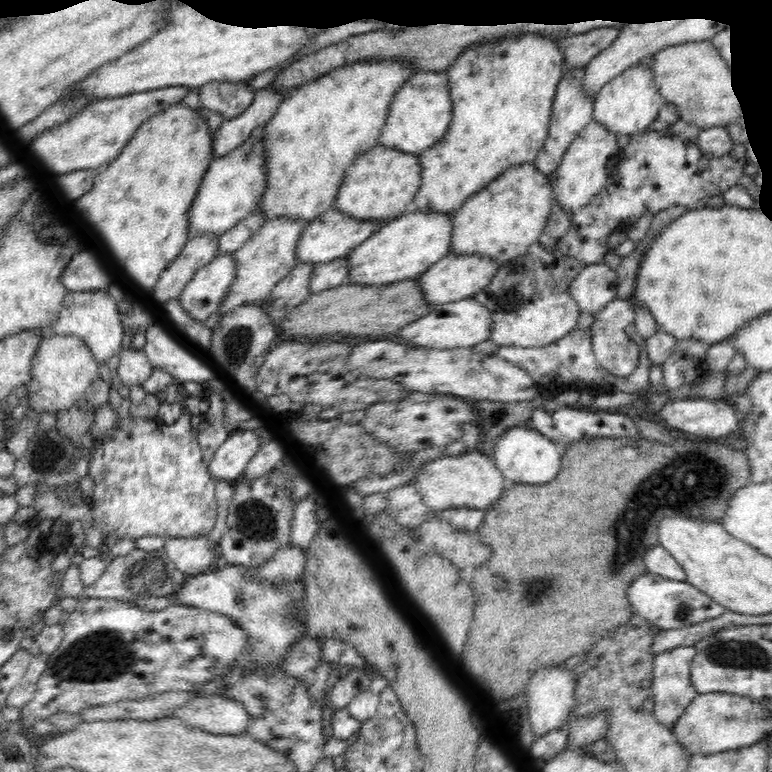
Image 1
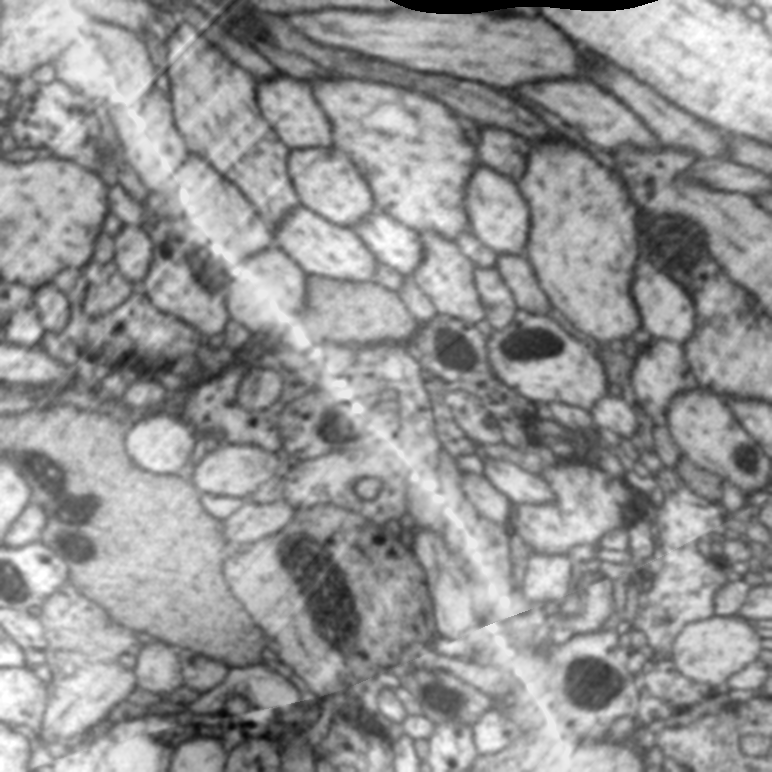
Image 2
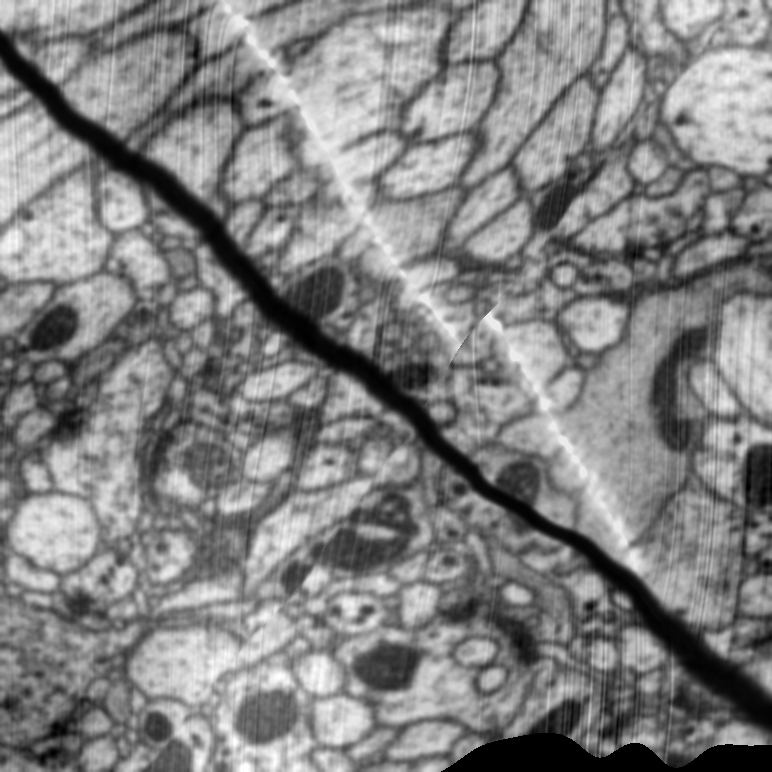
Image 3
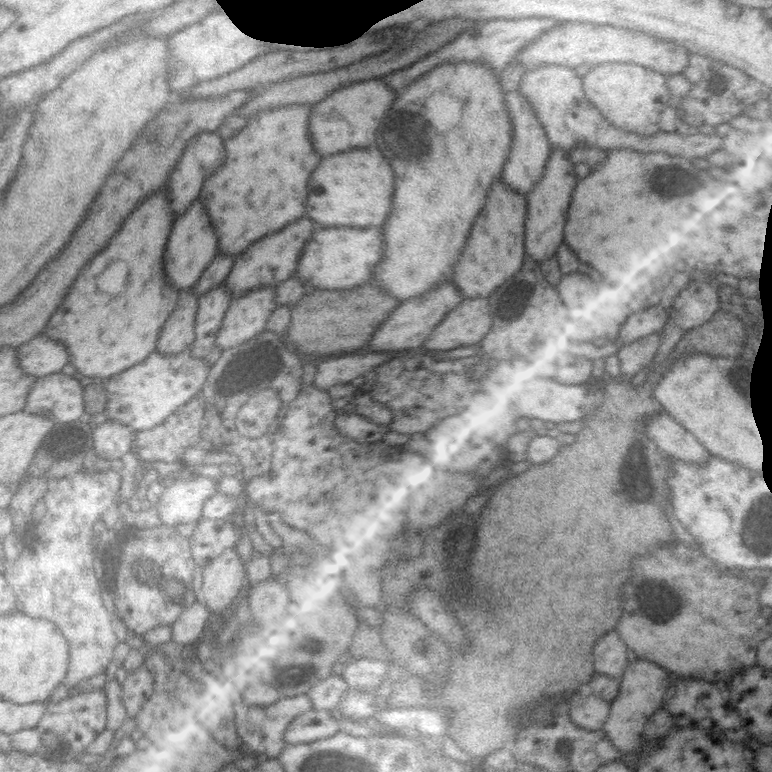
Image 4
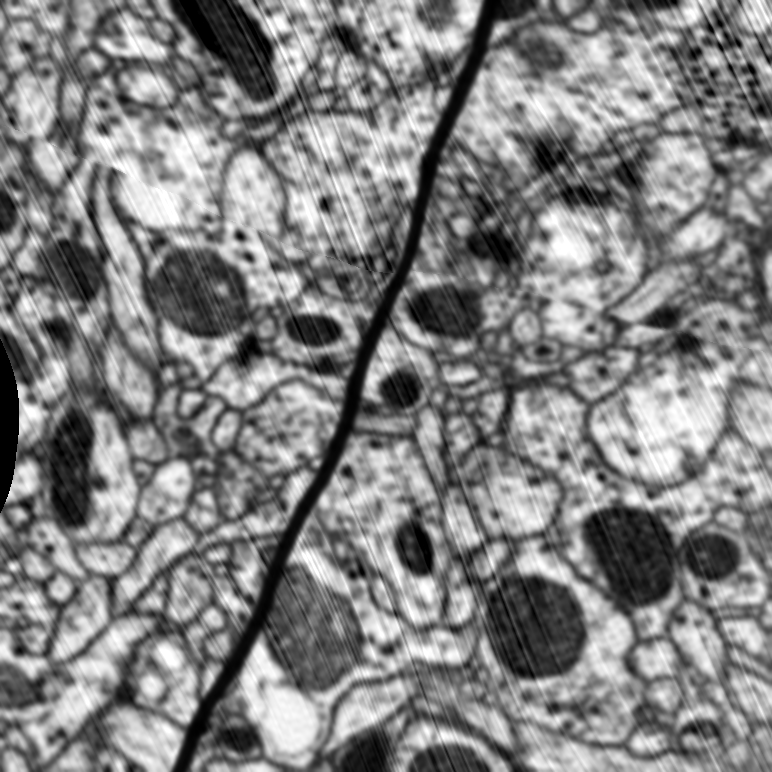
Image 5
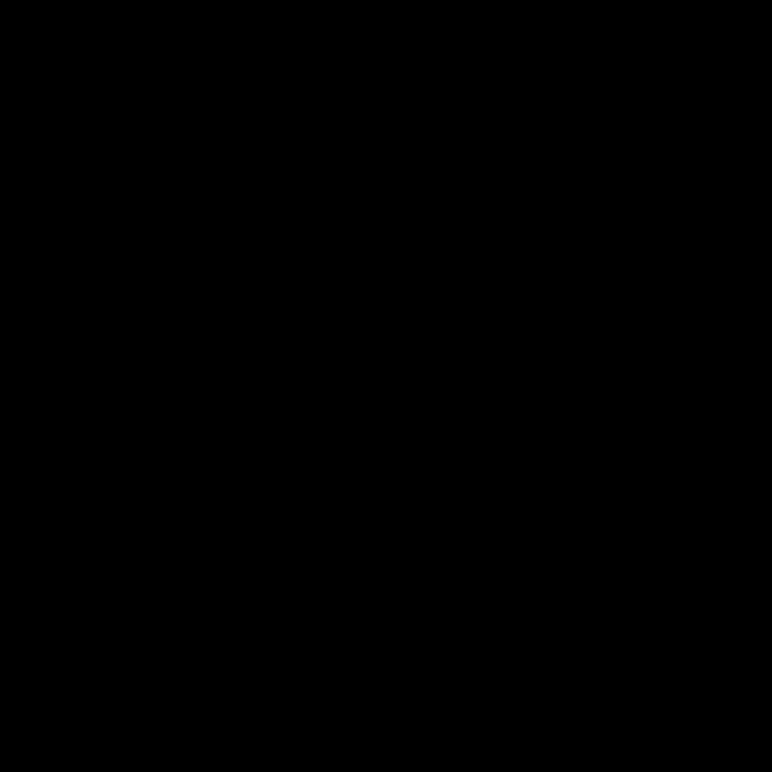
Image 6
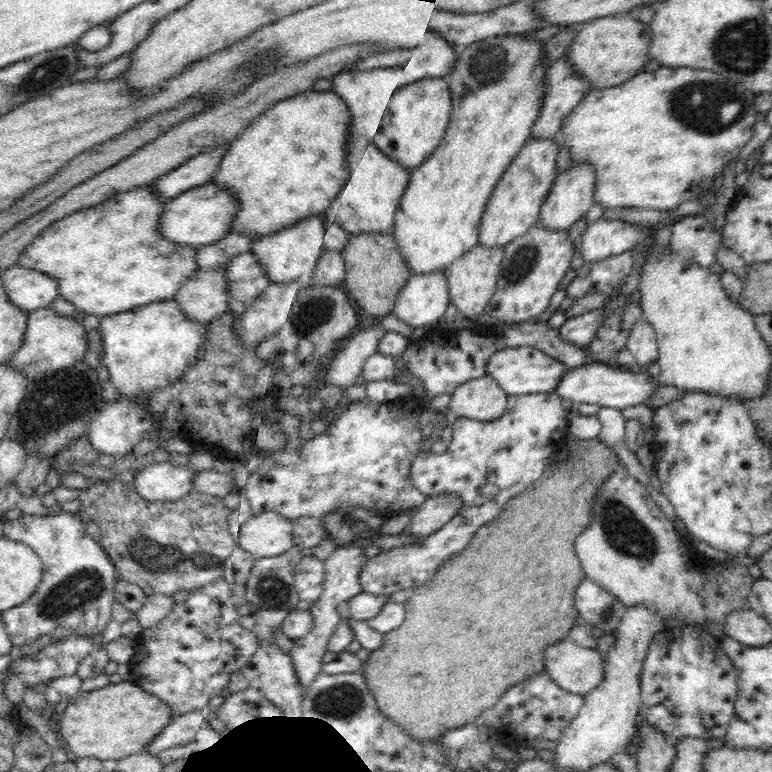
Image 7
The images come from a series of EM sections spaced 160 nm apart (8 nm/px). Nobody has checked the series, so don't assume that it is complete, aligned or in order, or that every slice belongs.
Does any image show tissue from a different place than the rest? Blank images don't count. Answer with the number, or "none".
5

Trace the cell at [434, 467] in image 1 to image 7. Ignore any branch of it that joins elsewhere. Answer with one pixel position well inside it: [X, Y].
[482, 399]

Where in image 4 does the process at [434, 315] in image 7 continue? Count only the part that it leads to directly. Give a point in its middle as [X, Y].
[403, 334]

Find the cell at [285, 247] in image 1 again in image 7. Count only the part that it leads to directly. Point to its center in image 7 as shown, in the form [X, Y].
[282, 307]

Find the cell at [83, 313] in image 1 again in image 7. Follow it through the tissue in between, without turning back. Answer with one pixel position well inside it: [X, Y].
[51, 341]

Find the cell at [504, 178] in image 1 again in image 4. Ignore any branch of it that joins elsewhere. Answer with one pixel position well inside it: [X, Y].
[496, 251]

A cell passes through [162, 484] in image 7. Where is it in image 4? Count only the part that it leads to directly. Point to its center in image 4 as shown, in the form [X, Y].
[182, 501]

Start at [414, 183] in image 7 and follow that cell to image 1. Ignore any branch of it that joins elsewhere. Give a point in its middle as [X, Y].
[504, 91]

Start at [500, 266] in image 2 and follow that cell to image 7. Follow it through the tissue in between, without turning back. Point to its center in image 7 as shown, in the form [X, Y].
[203, 299]

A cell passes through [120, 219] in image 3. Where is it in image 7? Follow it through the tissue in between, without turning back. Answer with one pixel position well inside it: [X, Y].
[30, 290]

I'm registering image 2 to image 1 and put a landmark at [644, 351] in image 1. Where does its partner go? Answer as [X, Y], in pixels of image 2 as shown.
[59, 298]

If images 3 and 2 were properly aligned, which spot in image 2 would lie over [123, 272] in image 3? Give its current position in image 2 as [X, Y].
[694, 406]

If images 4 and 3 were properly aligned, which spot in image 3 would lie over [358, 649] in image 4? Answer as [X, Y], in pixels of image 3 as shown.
[438, 534]

